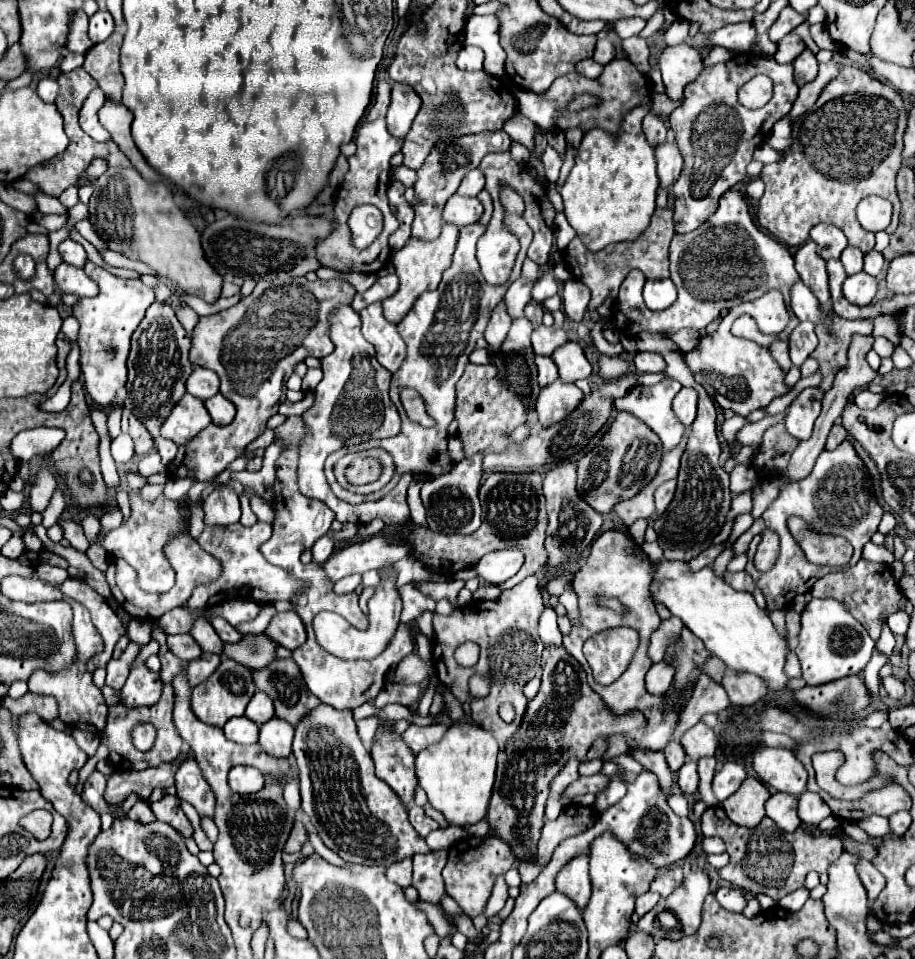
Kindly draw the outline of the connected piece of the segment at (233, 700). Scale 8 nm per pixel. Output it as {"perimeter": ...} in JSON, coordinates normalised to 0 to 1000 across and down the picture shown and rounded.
{"perimeter":[[[244,686],[242,692],[237,694],[237,699],[217,715],[211,717],[211,726],[209,726],[209,738],[213,742],[213,747],[224,753],[224,755],[233,755],[233,757],[246,757],[246,753],[250,749],[263,747],[268,742],[268,736],[272,734],[272,730],[279,724],[279,713],[277,713],[277,705],[274,699],[263,694],[257,688]]]}

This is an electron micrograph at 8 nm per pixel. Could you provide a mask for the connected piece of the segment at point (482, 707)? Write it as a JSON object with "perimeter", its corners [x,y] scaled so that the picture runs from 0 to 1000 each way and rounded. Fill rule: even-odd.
{"perimeter":[[[576,601],[569,609],[561,611],[558,615],[552,615],[543,626],[530,626],[530,628],[513,628],[504,634],[497,634],[493,642],[473,642],[473,655],[475,655],[475,674],[473,674],[473,692],[475,692],[475,701],[480,705],[480,709],[493,717],[493,722],[502,724],[504,726],[504,732],[513,732],[515,734],[515,749],[519,755],[528,757],[530,761],[539,763],[539,767],[543,770],[543,774],[548,778],[552,778],[554,770],[561,767],[565,763],[565,757],[569,755],[569,749],[572,749],[572,742],[574,742],[574,736],[576,736],[576,728],[572,726],[572,713],[578,711],[587,699],[591,697],[591,680],[593,680],[593,669],[587,661],[587,649],[589,649],[589,642],[593,640],[596,632],[593,632],[593,626],[591,626],[591,617],[589,617],[589,607],[585,601]],[[510,667],[517,667],[523,672],[526,680],[523,680],[523,690],[515,697],[506,697],[497,690],[495,686],[495,680],[497,676],[504,672],[504,669],[510,669]],[[517,703],[526,703],[526,705],[532,705],[534,707],[534,724],[530,728],[515,728],[510,715],[513,715],[513,707]],[[552,732],[556,732],[563,740],[565,740],[565,747],[558,755],[554,755],[552,751],[545,749],[545,736],[550,736]]]}

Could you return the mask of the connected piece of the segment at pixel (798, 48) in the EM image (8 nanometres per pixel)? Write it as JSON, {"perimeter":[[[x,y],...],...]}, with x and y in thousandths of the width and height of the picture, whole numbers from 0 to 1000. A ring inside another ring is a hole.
{"perimeter":[[[860,35],[851,44],[851,50],[849,50],[849,54],[847,54],[845,60],[851,67],[864,67],[878,52],[880,52],[880,44],[873,38],[869,38],[869,35]]]}

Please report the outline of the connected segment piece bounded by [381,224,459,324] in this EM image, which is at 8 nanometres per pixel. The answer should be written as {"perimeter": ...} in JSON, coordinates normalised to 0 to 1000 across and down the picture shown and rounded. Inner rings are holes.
{"perimeter":[[[484,234],[484,242],[482,242],[482,246],[478,250],[473,250],[473,252],[460,252],[456,248],[449,248],[438,261],[427,263],[427,273],[432,275],[432,282],[434,282],[434,288],[438,292],[438,298],[436,298],[436,302],[427,311],[423,311],[416,317],[419,319],[419,327],[421,327],[421,332],[425,336],[436,338],[440,334],[440,330],[451,321],[454,313],[462,304],[475,302],[480,298],[484,284],[493,277],[493,269],[495,269],[497,254],[499,254],[499,244],[502,244],[499,236]]]}

